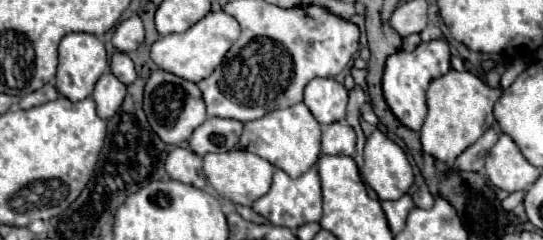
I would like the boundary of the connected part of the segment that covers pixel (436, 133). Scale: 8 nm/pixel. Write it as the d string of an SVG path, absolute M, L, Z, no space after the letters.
M449 70L447 74L435 78L427 88L427 118L421 128L423 150L441 162L451 164L467 146L471 146L485 130L495 124L493 104L501 92L489 88L471 72Z

